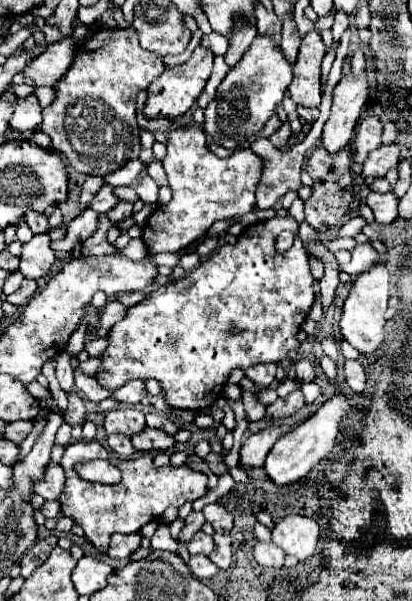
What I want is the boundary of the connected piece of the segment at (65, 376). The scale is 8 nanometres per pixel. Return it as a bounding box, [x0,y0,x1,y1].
[56,351,74,391]

